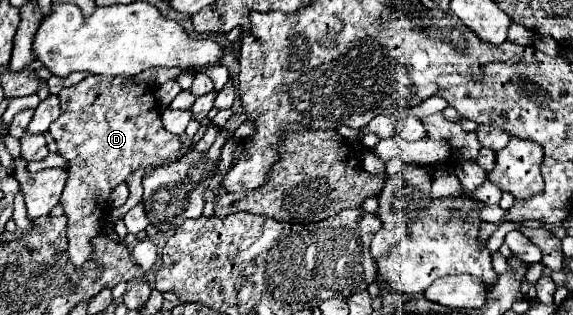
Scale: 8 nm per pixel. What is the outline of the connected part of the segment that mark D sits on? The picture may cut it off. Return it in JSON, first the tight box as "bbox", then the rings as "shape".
{"bbox":[50,75,180,267],"shape":[[[86,75],[78,85],[62,89],[58,93],[62,101],[62,115],[50,125],[50,135],[56,139],[58,153],[70,161],[68,181],[60,203],[64,205],[64,215],[68,217],[68,255],[76,267],[80,267],[92,253],[90,239],[102,229],[100,219],[108,215],[108,197],[114,187],[124,183],[132,171],[144,167],[148,173],[154,169],[154,163],[176,157],[180,153],[180,137],[164,129],[154,91],[156,85],[134,83],[134,77],[112,79],[102,75]]]}

